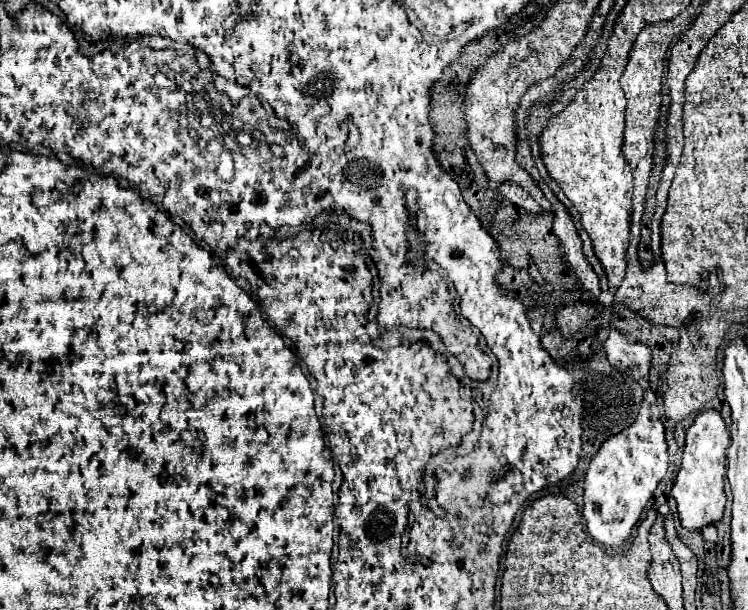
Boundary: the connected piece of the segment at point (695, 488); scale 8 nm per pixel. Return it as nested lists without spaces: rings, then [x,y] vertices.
[[[708,409],[698,413],[692,427],[686,431],[686,447],[682,457],[682,467],[672,487],[672,497],[678,503],[680,523],[688,529],[702,529],[708,523],[718,523],[724,513],[726,493],[724,493],[724,475],[726,475],[726,449],[730,445],[730,433],[720,411]]]

